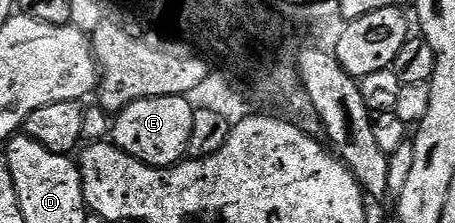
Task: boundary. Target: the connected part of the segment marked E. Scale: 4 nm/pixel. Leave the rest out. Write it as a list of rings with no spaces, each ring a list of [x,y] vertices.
[[[146,98],[130,102],[113,118],[113,142],[129,156],[147,166],[173,166],[187,153],[189,131],[196,107],[182,98]]]

